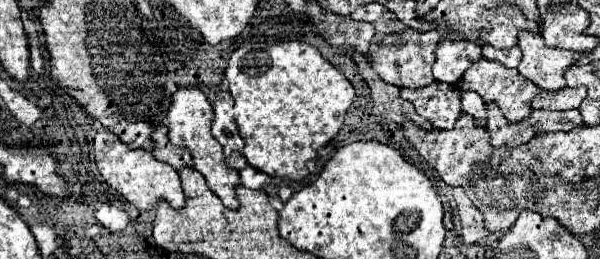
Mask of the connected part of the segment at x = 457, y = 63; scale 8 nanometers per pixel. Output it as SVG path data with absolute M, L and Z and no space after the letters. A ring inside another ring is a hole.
M444 37L436 47L436 61L432 73L436 81L456 83L464 71L482 57L482 47L468 39Z

